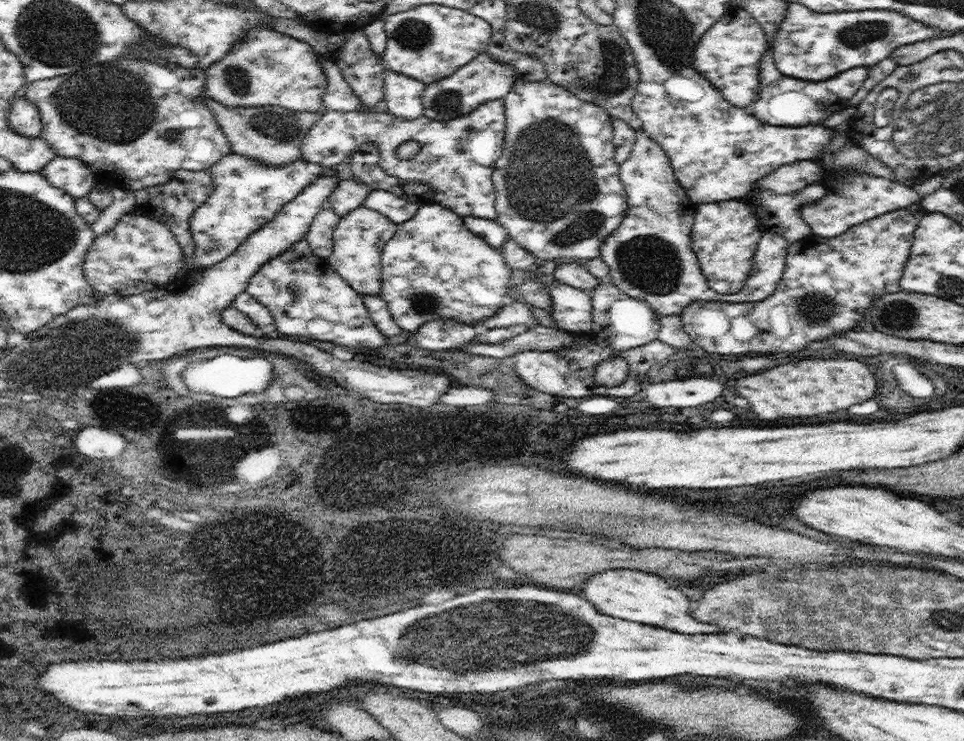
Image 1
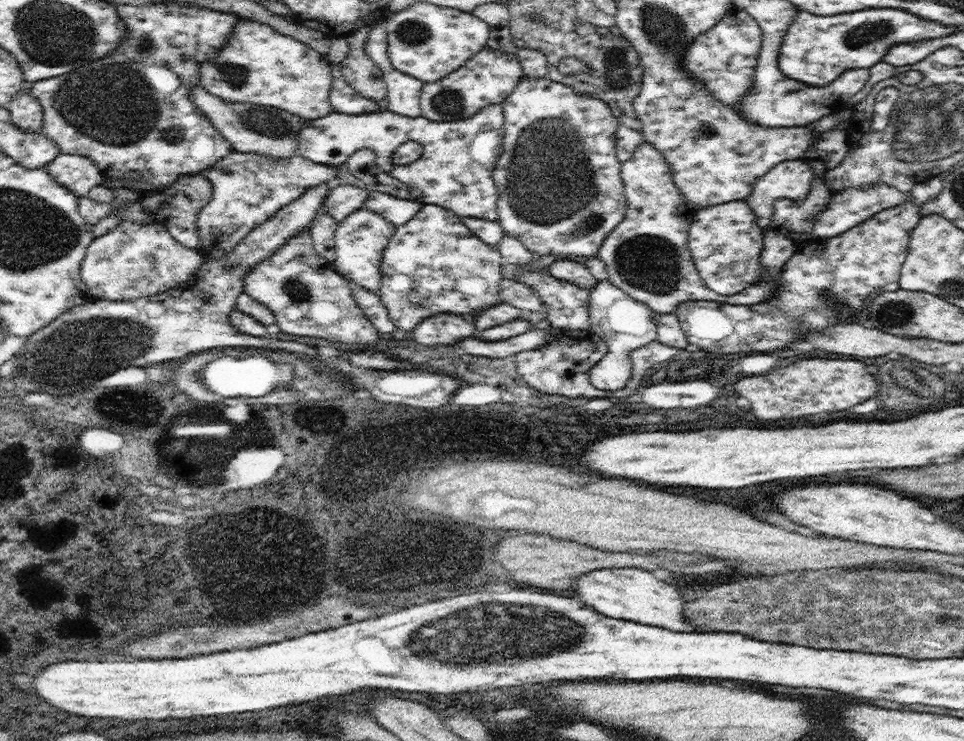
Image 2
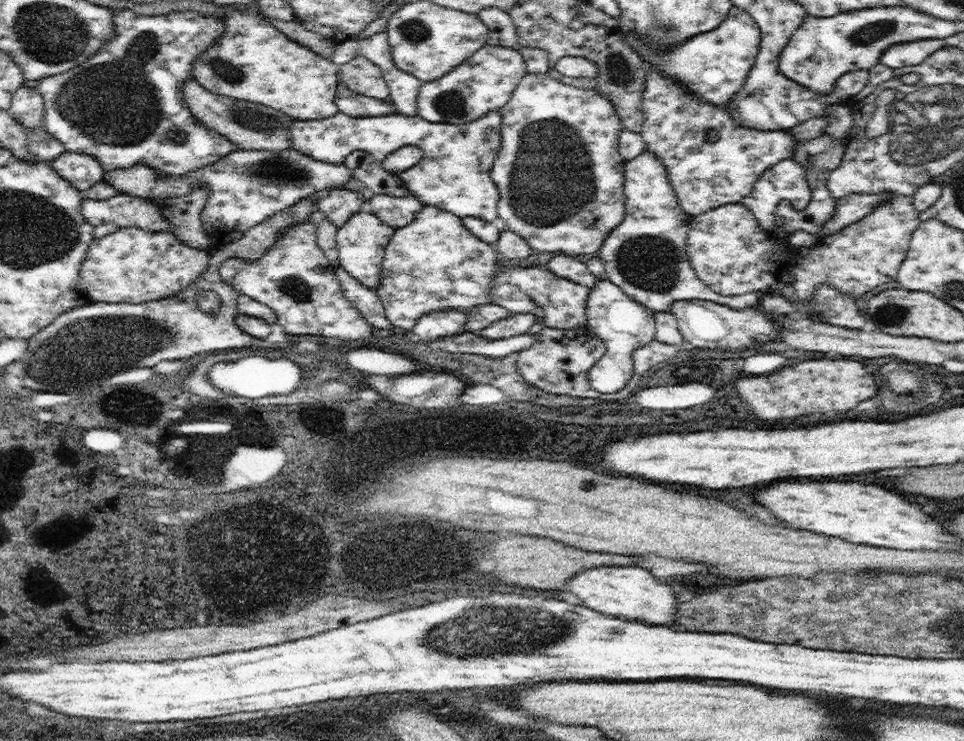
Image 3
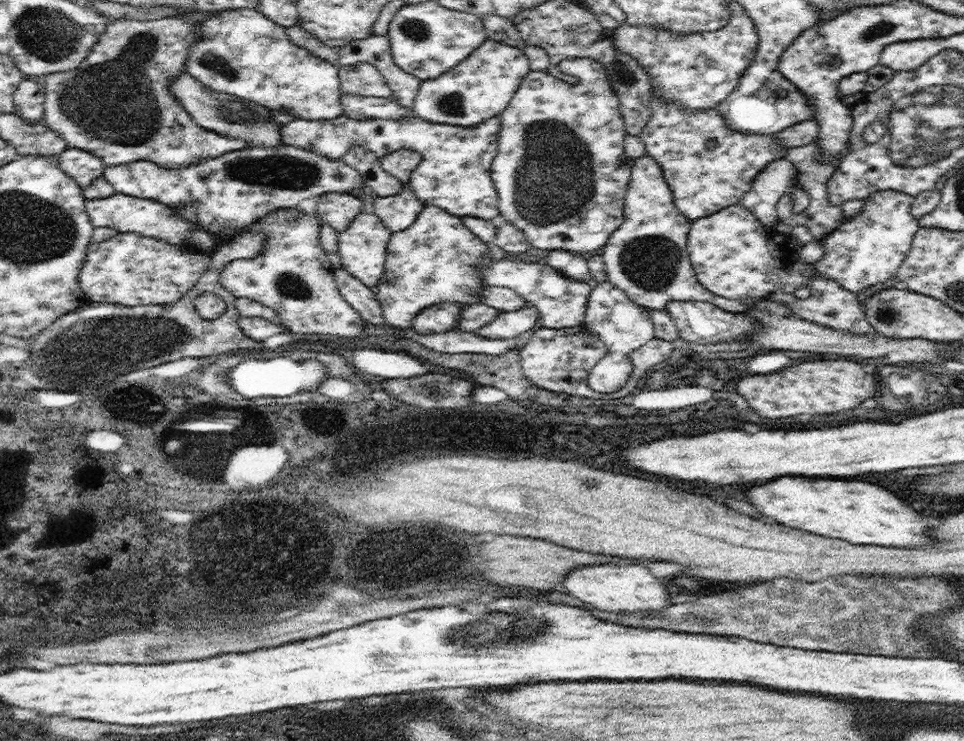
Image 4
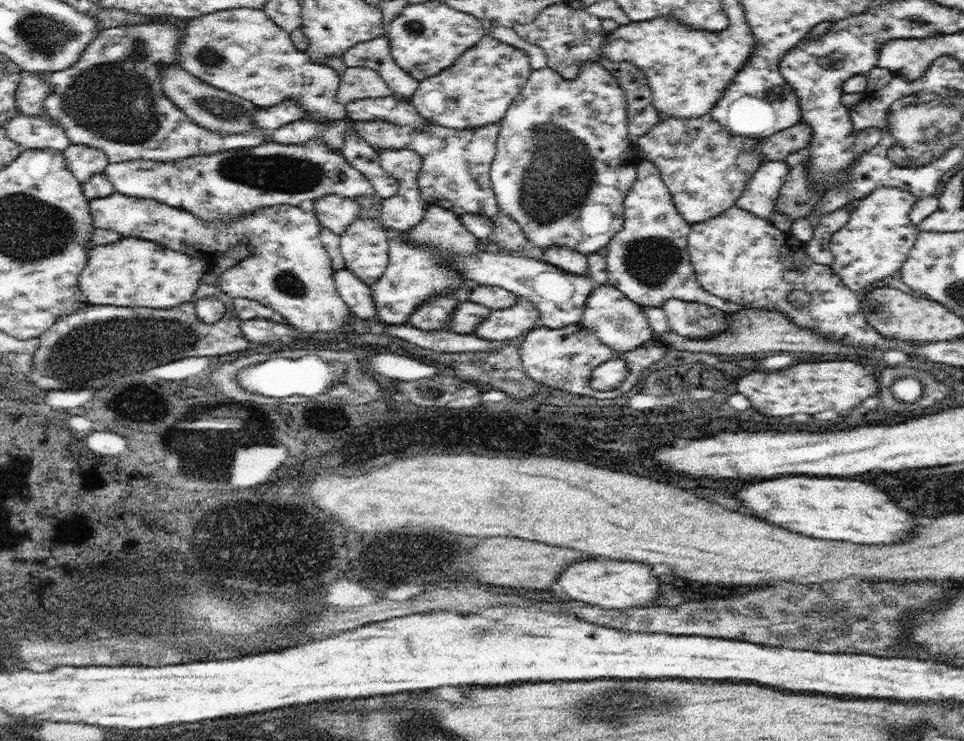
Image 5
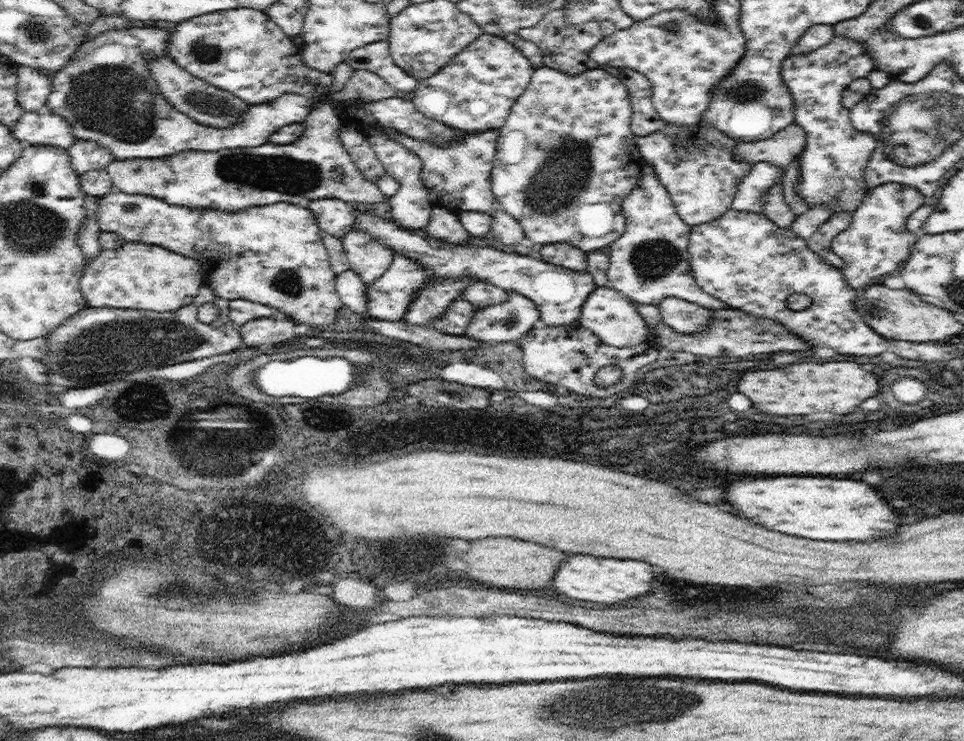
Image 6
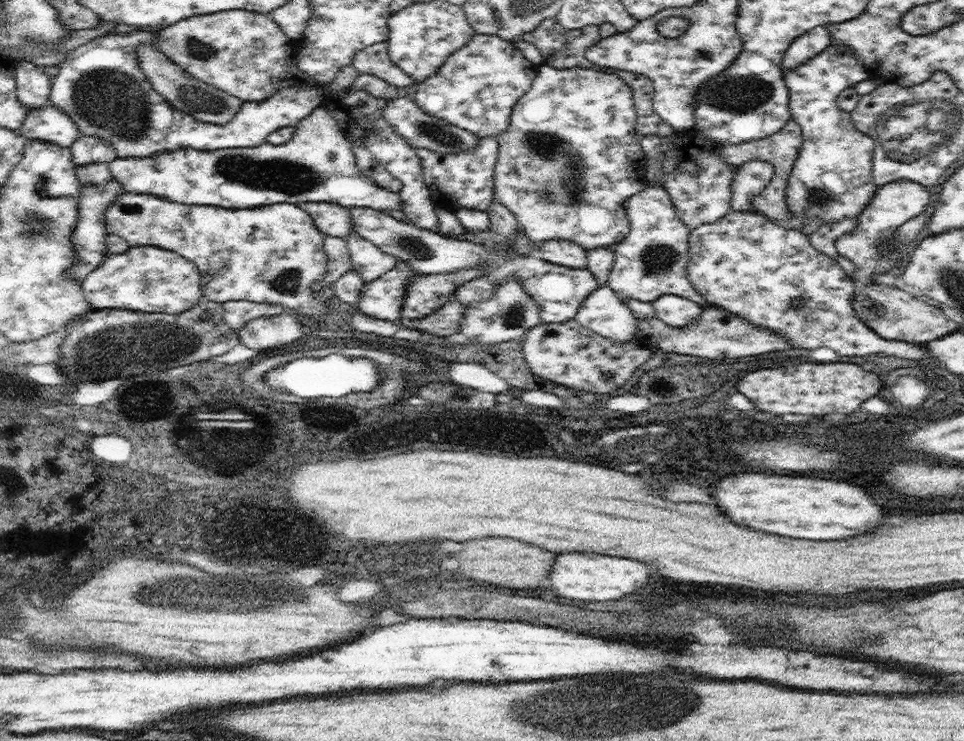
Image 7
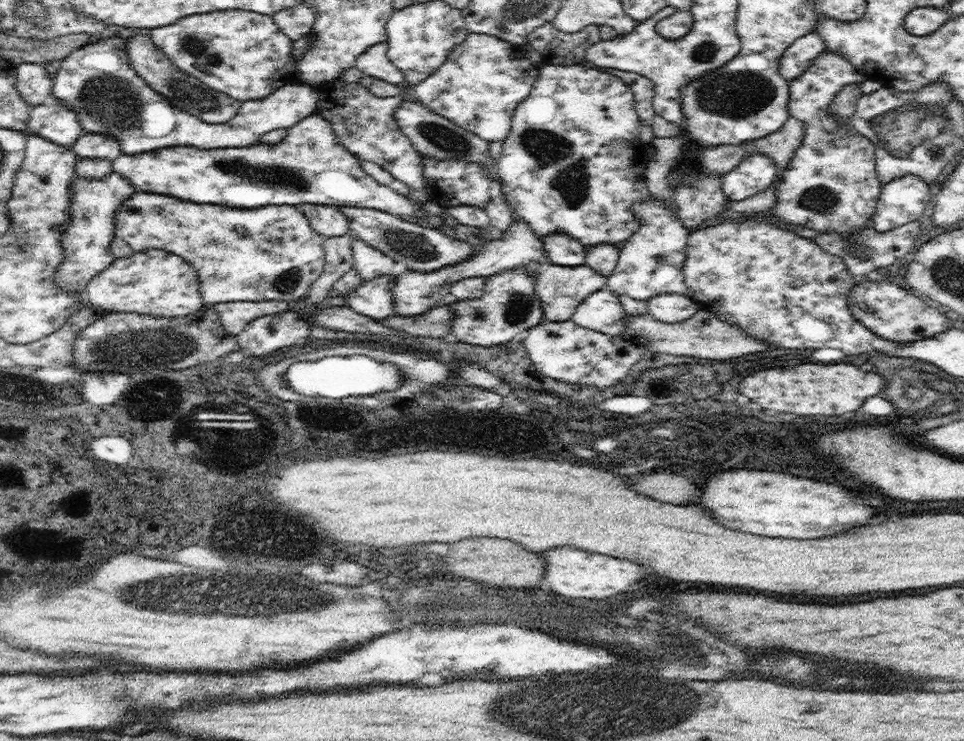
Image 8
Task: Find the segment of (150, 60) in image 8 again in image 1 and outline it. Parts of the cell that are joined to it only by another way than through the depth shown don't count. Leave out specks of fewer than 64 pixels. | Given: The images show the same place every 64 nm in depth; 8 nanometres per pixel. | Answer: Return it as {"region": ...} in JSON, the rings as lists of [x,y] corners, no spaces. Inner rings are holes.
{"region":[[[208,96],[205,102],[206,107],[214,111],[217,123],[226,135],[234,153],[249,156],[273,167],[284,166],[302,157],[301,146],[304,137],[324,114],[292,112],[290,109],[278,106],[226,108]]]}

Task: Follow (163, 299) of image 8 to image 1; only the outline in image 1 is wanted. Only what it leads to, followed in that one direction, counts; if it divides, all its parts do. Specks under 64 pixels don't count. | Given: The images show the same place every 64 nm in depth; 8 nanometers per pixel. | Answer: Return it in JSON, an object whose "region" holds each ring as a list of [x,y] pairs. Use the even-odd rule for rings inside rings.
{"region":[[[133,207],[108,232],[95,237],[83,271],[90,286],[101,294],[132,296],[164,288],[177,279],[185,258],[173,232],[162,221]]]}

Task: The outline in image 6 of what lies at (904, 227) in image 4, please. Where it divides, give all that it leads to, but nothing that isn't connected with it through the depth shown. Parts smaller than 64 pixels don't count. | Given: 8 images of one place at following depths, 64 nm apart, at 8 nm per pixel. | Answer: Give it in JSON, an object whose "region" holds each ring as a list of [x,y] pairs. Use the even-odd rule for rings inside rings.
{"region":[[[898,183],[883,184],[868,191],[853,217],[848,228],[839,232],[832,241],[831,250],[840,257],[840,270],[855,291],[880,281],[883,276],[893,272],[901,262],[907,260],[910,248],[917,241],[919,233],[906,230],[906,220],[929,198],[914,187]]]}

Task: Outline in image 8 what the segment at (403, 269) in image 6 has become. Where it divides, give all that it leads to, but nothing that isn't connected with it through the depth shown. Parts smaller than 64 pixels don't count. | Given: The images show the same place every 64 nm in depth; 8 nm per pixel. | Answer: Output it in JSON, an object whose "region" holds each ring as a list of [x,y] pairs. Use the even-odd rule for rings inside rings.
{"region":[[[386,274],[363,281],[344,298],[345,304],[356,312],[378,321],[393,317],[396,315],[391,293],[394,277]]]}

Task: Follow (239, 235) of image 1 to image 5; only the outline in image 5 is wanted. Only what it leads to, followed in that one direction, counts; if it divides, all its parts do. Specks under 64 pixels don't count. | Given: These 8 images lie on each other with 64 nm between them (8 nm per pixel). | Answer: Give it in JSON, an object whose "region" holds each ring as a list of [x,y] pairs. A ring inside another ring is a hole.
{"region":[[[312,139],[304,144],[278,144],[272,140],[252,148],[226,149],[213,155],[192,155],[173,163],[146,159],[109,162],[103,173],[110,179],[116,192],[156,199],[158,202],[187,210],[207,221],[231,221],[255,210],[281,204],[299,206],[305,199],[315,201],[328,194],[338,194],[350,199],[376,194],[372,183],[345,159],[342,152],[331,149],[320,139]]]}

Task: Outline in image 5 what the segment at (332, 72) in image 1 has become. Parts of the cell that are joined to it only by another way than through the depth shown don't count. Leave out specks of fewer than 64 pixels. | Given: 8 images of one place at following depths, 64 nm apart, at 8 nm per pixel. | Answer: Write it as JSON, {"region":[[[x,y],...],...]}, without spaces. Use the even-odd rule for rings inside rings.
{"region":[[[396,96],[351,100],[345,110],[352,121],[382,120],[412,128],[427,128],[430,123],[410,102]]]}

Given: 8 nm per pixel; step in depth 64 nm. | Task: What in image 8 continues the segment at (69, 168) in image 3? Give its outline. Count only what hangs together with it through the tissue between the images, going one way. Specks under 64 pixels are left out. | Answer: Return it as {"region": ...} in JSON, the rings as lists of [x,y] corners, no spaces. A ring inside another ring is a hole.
{"region":[[[84,133],[73,144],[78,159],[95,158],[113,161],[123,152],[118,139],[110,135]]]}

